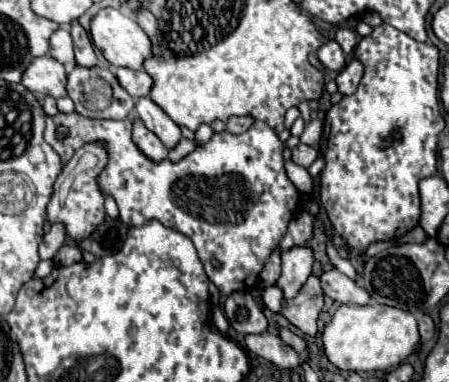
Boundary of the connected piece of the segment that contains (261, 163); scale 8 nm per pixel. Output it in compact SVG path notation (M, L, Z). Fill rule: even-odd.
M57 113L55 117L47 117L45 141L59 153L63 163L67 163L69 157L73 157L75 149L79 149L85 143L97 143L97 141L105 143L109 163L105 171L99 175L99 187L105 195L111 195L117 201L121 221L125 221L125 225L129 227L141 227L147 221L155 219L161 225L187 235L197 249L197 255L205 267L209 281L221 291L223 297L227 297L233 291L249 291L253 289L253 285L259 283L259 273L265 261L269 259L271 251L277 247L281 237L285 235L289 221L299 213L297 205L301 193L289 181L283 167L285 145L281 143L277 133L263 121L255 121L245 133L239 135L233 135L229 131L215 133L207 143L197 145L195 151L191 151L179 163L149 161L137 149L137 145L133 145L131 119L113 121L113 119L89 119L89 117L81 117L79 113L69 113L69 115ZM57 127L67 127L67 135L63 139L57 137ZM213 259L221 261L221 269L213 267L211 263Z

